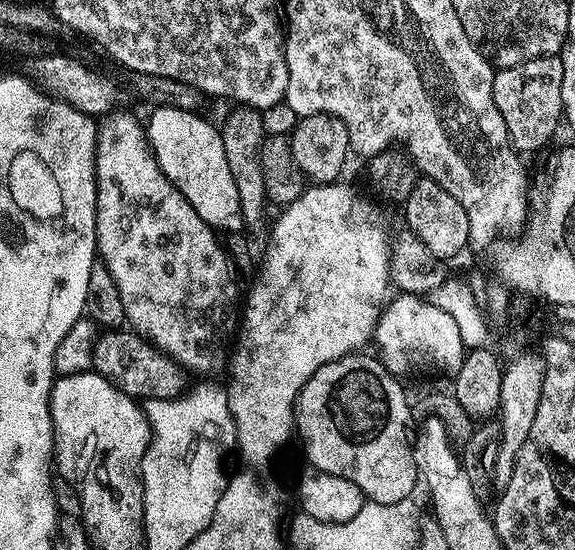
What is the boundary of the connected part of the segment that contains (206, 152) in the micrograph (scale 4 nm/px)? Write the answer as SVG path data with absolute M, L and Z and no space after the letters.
M160 106L149 112L150 122L148 118L145 123L146 139L154 150L164 176L172 180L188 204L192 204L192 208L196 208L199 216L215 231L241 231L244 223L240 196L232 180L232 171L228 168L228 159L224 156L221 129L213 126L208 119L201 118L201 113L192 110Z

